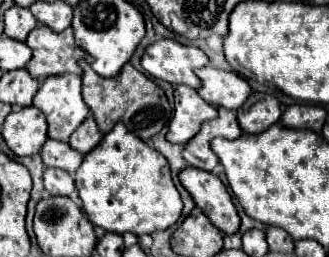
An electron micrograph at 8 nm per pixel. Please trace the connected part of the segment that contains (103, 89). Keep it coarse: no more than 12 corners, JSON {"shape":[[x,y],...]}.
{"shape":[[87,61],[83,101],[101,133],[122,122],[147,141],[169,123],[163,89],[127,63],[113,78]]}

